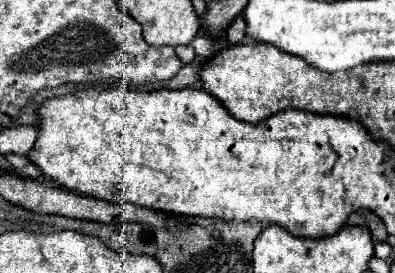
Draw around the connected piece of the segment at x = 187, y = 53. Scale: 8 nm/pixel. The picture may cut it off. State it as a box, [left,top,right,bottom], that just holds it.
[176,44,196,64]

